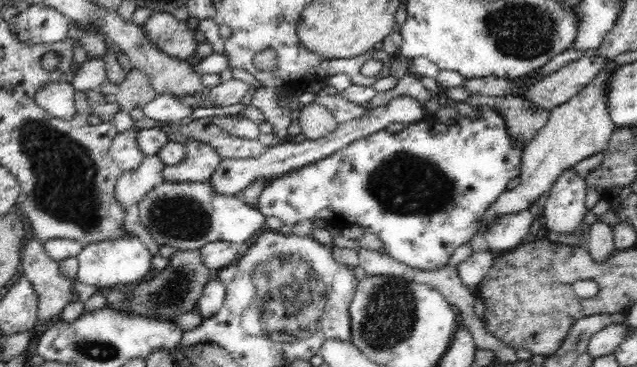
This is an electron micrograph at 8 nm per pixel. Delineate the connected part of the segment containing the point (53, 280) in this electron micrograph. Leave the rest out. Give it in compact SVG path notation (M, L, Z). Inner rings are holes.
M28 239L22 247L22 269L26 278L33 286L34 292L38 295L38 313L36 313L36 326L50 325L62 312L62 309L70 302L76 300L73 293L73 284L78 282L78 277L74 281L63 277L59 272L59 263L50 259L44 252L45 242L39 239Z

